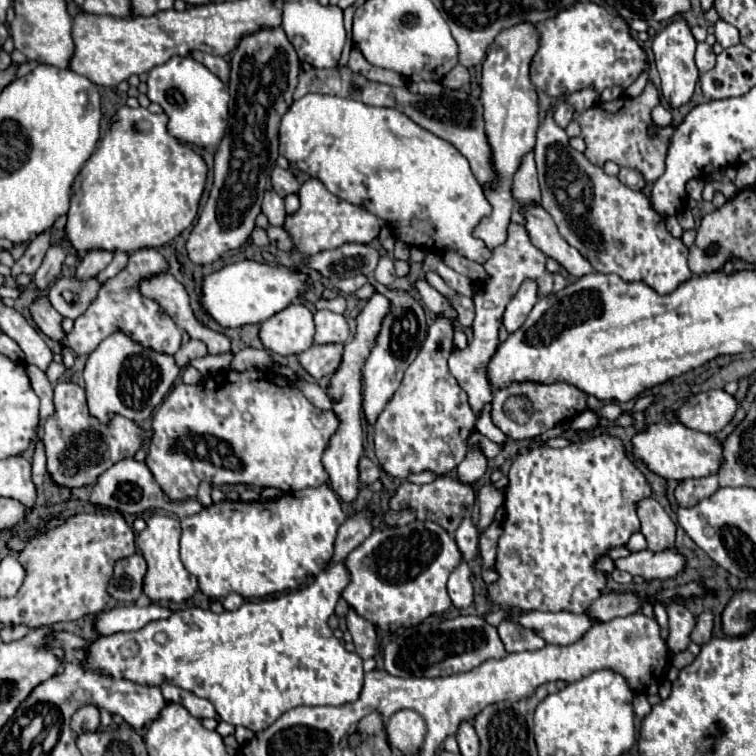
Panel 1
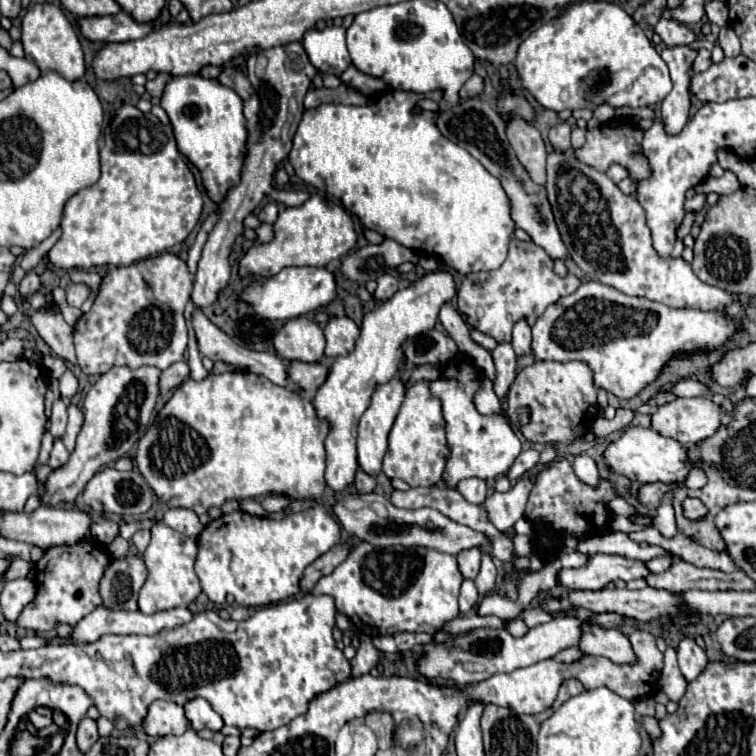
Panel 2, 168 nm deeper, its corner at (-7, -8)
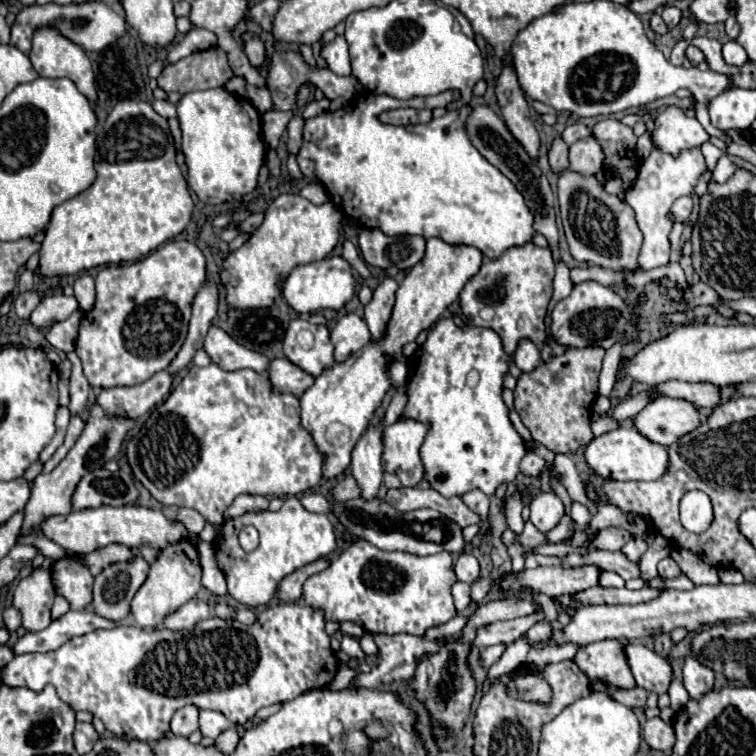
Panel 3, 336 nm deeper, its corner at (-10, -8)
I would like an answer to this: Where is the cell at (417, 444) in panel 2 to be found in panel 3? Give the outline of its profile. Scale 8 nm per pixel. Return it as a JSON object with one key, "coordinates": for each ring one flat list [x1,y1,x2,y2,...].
{"coordinates":[[398,419,394,425,384,427,382,467,394,473,404,487,416,487,424,481,420,459,424,435,428,435,428,423,416,423,416,419]]}

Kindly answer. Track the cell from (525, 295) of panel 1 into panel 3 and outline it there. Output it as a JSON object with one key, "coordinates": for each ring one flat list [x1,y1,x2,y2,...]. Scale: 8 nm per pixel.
{"coordinates":[[522,339,514,353,514,363,520,371,532,371,540,363,540,349,530,339]]}

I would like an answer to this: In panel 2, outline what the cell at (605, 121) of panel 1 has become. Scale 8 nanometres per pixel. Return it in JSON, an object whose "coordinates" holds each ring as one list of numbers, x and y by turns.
{"coordinates":[[611,119,609,123,599,125,587,133,587,141,583,147,575,149,575,157,585,165,595,167,597,171,607,171,607,167,611,163,621,163,623,167,629,169,629,173,635,181,645,179,645,175,649,175,649,163,645,163,645,155,641,153,641,147,639,147,641,137,643,137,643,131,633,127,629,121]]}

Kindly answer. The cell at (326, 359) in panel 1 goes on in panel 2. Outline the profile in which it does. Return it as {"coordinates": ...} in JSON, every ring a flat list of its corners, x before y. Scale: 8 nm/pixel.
{"coordinates":[[291,361,287,367,289,381,295,385,305,395,313,395,317,387,327,379,329,367,323,363,301,363,301,361]]}

